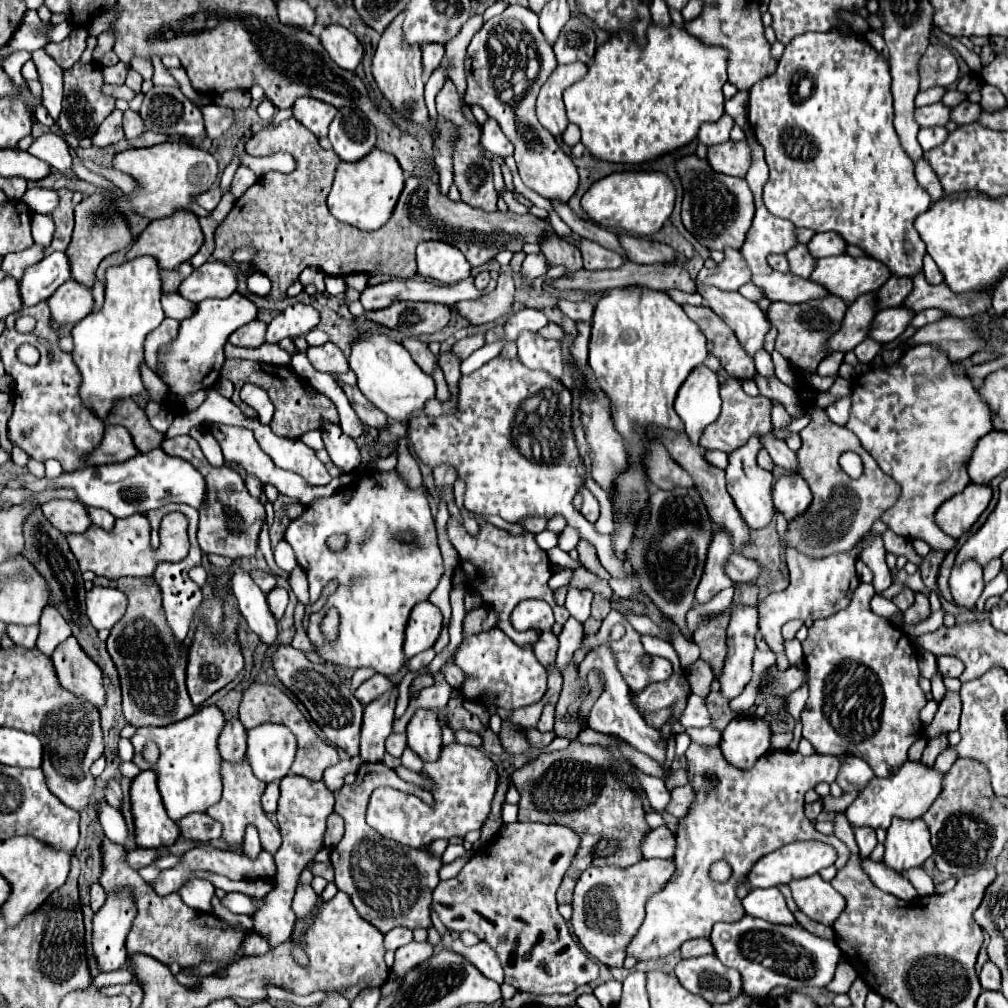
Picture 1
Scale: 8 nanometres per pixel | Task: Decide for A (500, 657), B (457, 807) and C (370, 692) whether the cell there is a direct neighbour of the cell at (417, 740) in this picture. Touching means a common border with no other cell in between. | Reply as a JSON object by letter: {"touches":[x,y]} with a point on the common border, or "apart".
{"A":"apart","B":{"touches":[438,757]},"C":"apart"}

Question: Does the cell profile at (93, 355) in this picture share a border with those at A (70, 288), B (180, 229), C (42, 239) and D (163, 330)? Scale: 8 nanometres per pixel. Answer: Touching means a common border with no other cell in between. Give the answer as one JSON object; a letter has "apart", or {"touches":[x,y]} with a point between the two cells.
{"A":{"touches":[82,319]},"B":{"touches":[146,255]},"C":"apart","D":{"touches":[146,337]}}

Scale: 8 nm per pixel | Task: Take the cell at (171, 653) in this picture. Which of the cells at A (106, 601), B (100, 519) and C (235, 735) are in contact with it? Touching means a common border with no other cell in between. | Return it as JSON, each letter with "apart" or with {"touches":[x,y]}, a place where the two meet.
{"A":{"touches":[124,596]},"B":"apart","C":"apart"}

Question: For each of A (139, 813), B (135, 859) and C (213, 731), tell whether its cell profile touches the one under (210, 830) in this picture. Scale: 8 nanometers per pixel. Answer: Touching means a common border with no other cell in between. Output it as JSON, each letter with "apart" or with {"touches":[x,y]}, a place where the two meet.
{"A":{"touches":[178,828]},"B":"apart","C":{"touches":[190,813]}}

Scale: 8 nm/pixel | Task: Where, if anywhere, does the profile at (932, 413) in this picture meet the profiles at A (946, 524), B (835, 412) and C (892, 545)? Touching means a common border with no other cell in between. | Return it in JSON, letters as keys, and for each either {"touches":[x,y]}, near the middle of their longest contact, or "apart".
{"A":{"touches":[940,506]},"B":{"touches":[849,410]},"C":{"touches":[899,534]}}

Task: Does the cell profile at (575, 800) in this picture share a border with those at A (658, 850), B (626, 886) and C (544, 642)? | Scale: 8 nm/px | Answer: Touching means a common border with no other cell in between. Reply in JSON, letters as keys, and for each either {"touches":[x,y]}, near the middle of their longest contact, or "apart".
{"A":{"touches":[640,843]},"B":{"touches":[600,867]},"C":"apart"}

